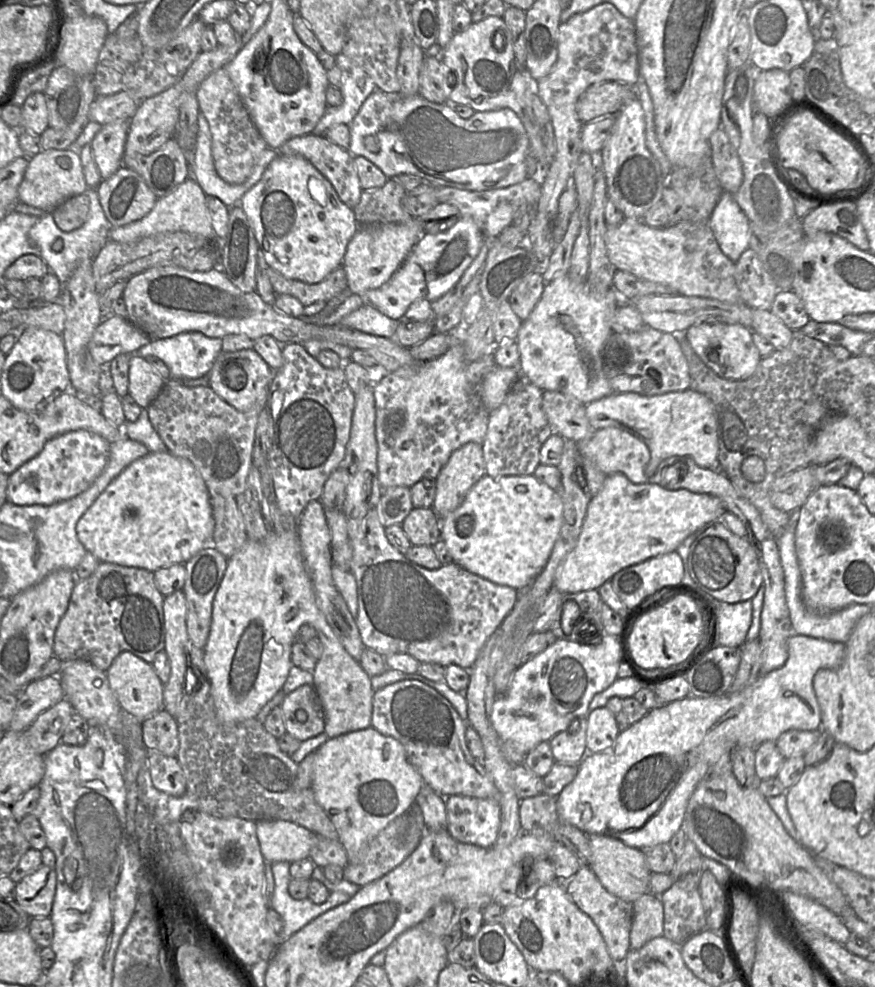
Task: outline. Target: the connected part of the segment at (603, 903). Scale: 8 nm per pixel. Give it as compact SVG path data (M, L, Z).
M581 865L580 869L569 881L562 882L573 902L597 926L613 960L615 962L625 961L626 955L630 950L630 930L633 916L632 903L609 893L597 879L589 865Z

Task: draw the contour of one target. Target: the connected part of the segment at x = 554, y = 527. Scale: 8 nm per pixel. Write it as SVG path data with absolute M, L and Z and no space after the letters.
M484 475L453 512L440 519L441 539L456 563L493 583L525 590L545 568L562 527L563 502L558 492L533 475Z

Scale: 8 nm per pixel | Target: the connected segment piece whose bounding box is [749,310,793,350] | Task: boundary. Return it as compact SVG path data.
M754 310L753 324L749 329L769 340L777 350L787 347L793 335L793 330L770 310Z

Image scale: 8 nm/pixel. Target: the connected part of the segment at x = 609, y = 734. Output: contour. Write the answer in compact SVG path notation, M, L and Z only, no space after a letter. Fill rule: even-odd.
M604 706L589 712L586 719L588 753L602 752L613 746L621 732L613 714Z

